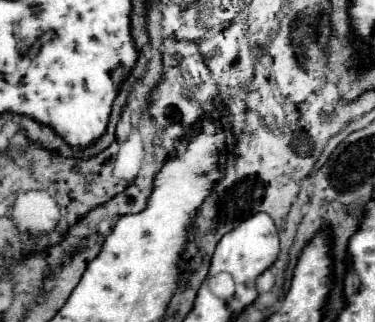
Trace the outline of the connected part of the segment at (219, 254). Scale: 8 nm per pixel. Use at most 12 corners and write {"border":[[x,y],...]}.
{"border":[[266,213],[220,239],[208,279],[226,271],[236,289],[256,289],[280,243]]}

